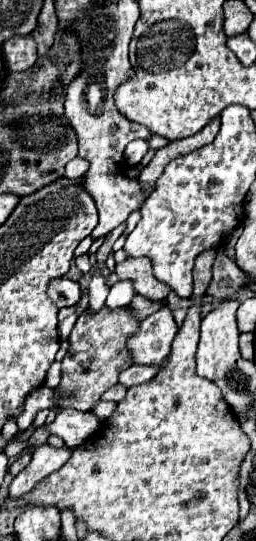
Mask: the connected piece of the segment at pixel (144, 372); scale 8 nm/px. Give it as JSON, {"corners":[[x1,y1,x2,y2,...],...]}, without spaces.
{"corners":[[133,364,133,366,129,366,125,372,121,372,119,384,123,384,125,388,131,388,131,386,149,382,157,372,159,372,159,368,137,368,137,366]]}

